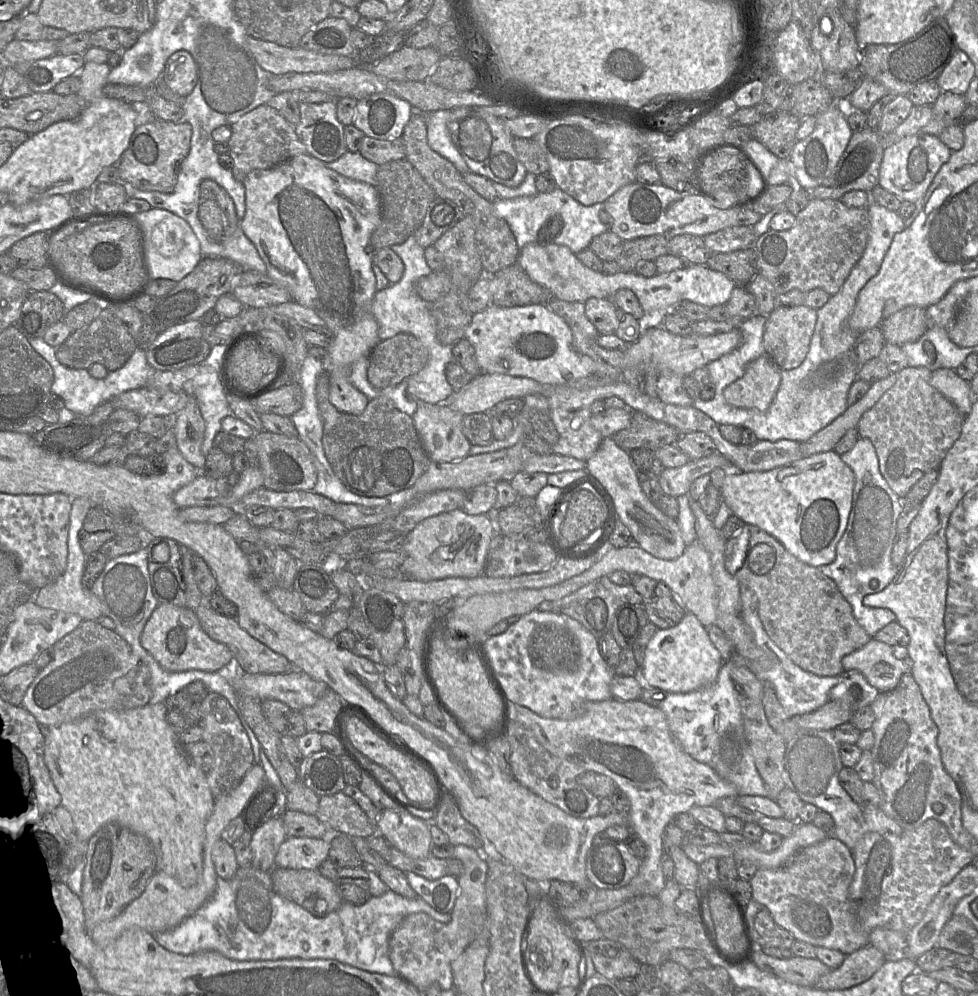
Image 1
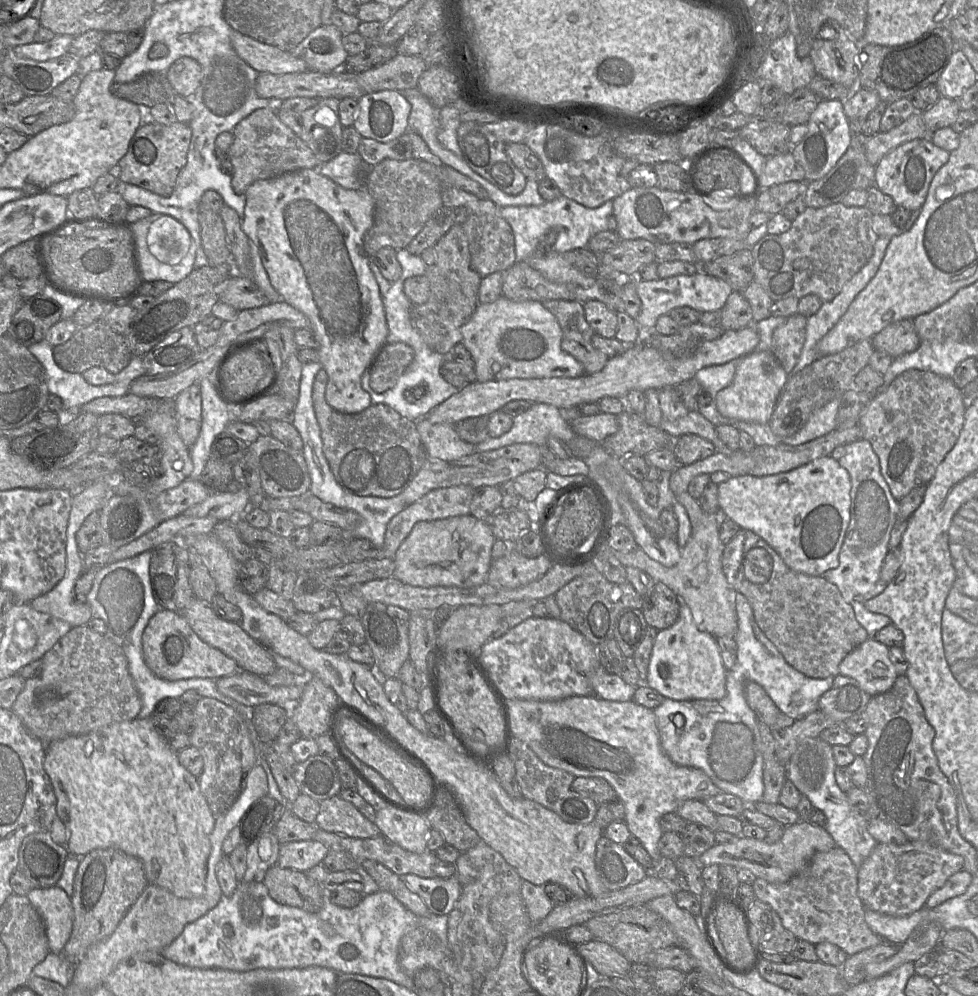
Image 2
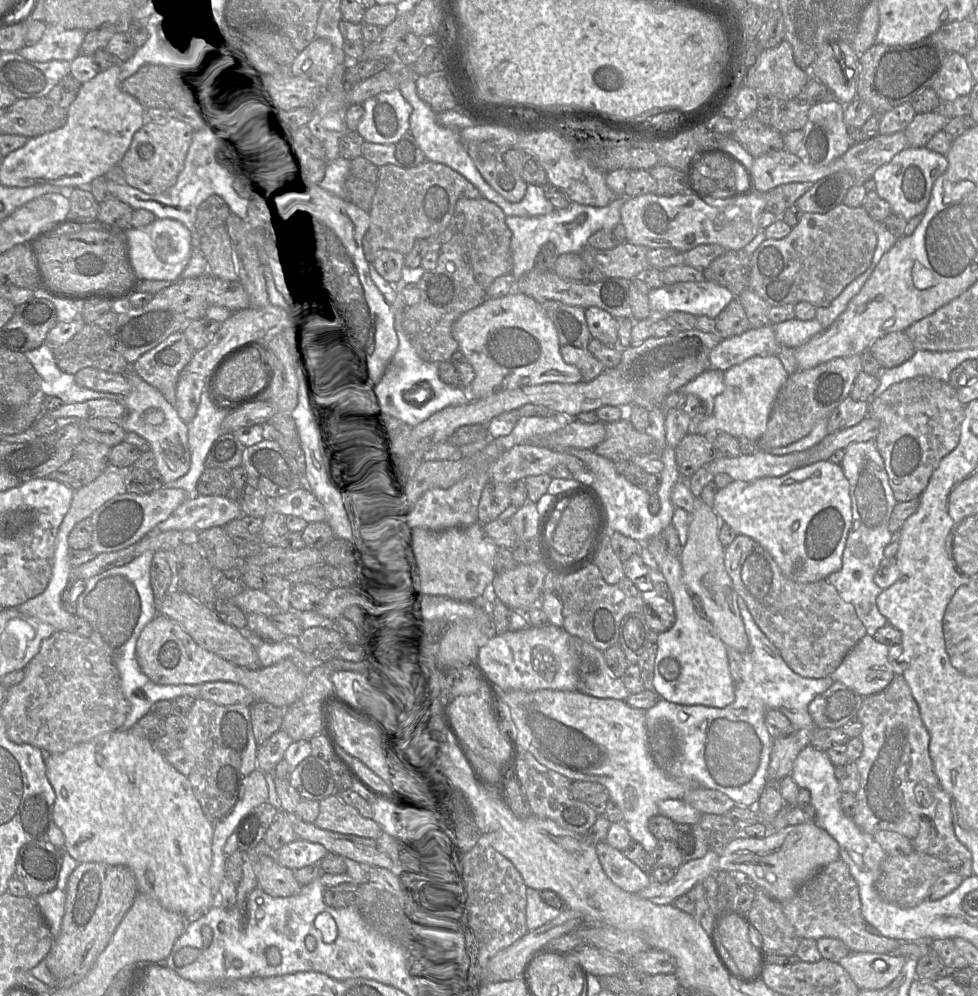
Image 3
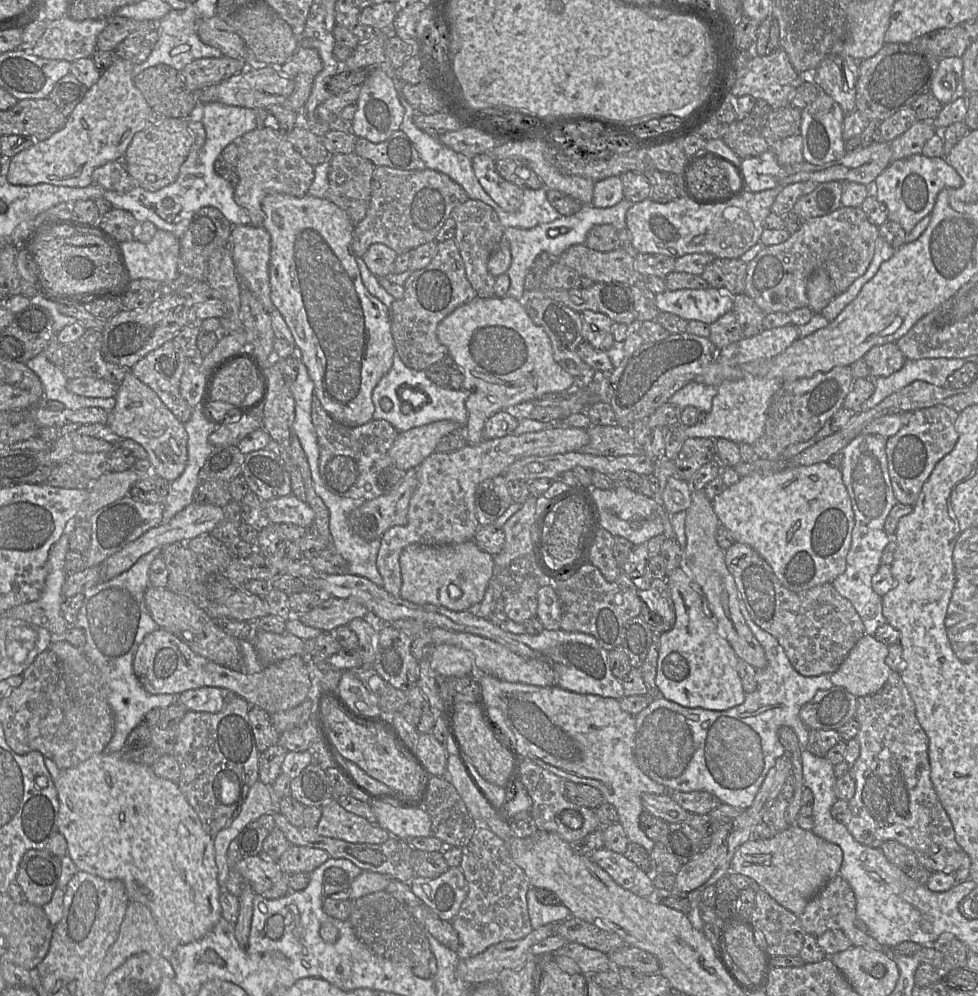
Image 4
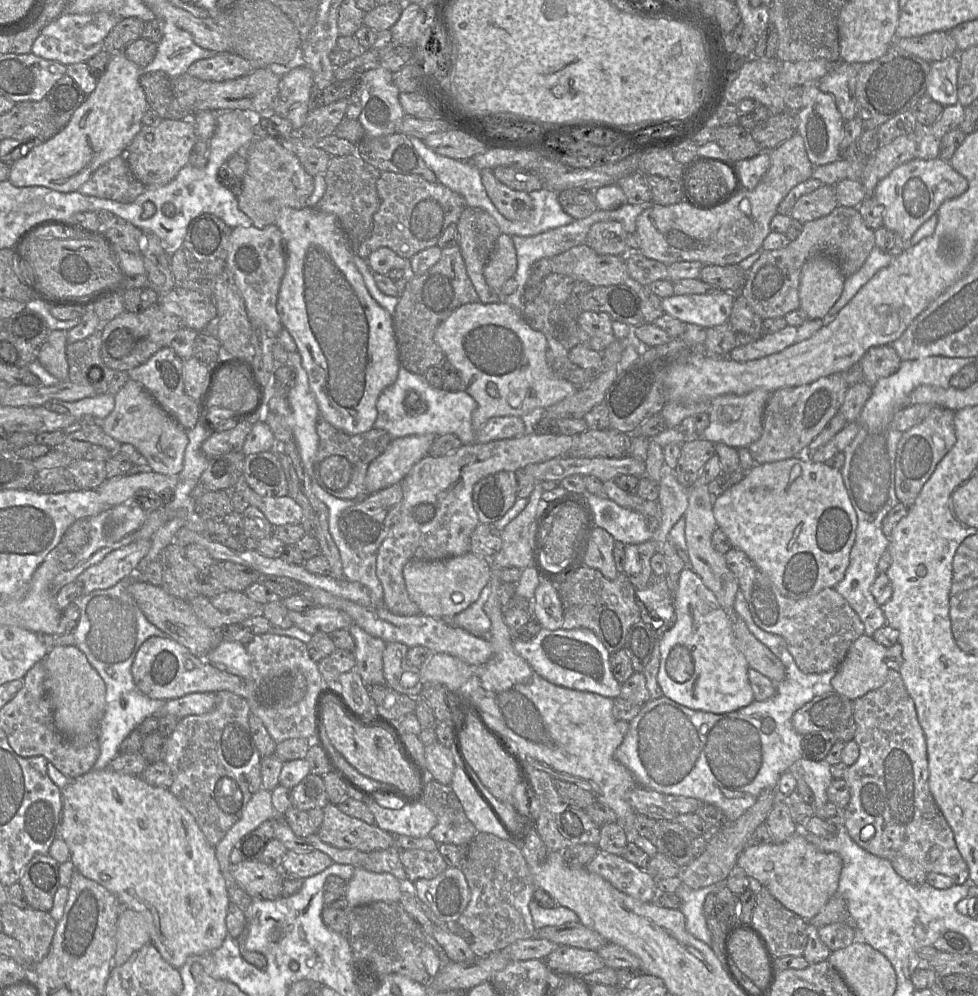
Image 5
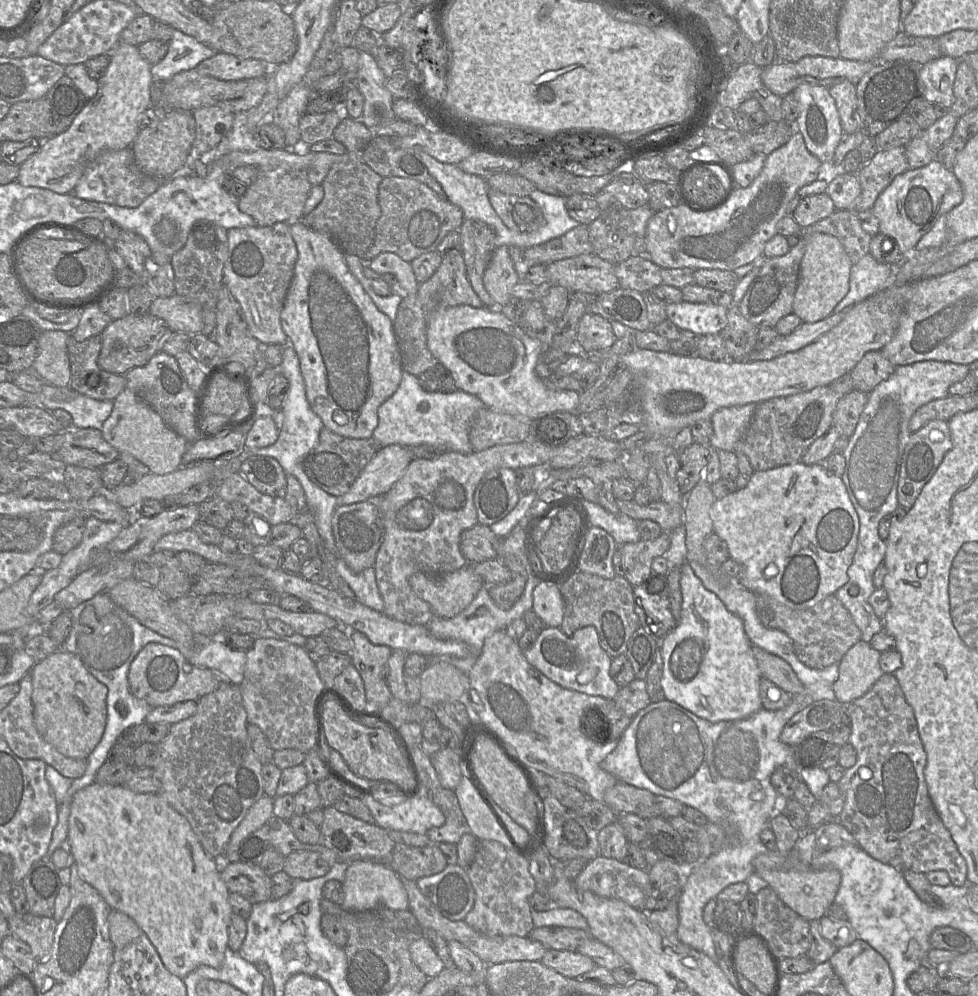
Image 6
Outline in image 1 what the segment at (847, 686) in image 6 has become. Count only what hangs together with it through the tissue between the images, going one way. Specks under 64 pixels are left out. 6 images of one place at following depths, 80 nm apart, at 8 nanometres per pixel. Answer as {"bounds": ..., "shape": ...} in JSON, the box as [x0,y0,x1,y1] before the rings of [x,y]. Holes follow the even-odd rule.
{"bounds":[842,638,905,693],"shape":[[[873,638],[862,648],[843,657],[842,667],[844,671],[858,670],[861,672],[869,684],[880,693],[892,691],[905,673],[902,664],[894,657],[893,648]]]}

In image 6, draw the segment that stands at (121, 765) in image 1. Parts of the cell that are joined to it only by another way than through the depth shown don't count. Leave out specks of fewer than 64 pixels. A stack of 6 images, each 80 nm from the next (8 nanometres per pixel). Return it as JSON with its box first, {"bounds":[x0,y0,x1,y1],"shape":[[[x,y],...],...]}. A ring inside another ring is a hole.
{"bounds":[66,782,233,979],"shape":[[[93,782],[77,791],[70,804],[66,847],[76,863],[81,878],[94,887],[112,910],[117,910],[131,917],[147,935],[156,948],[167,970],[183,979],[201,965],[219,968],[224,961],[228,947],[228,927],[233,914],[229,903],[229,890],[220,876],[220,860],[209,856],[200,844],[187,819],[174,810],[158,793],[136,793],[124,785],[101,785]]]}

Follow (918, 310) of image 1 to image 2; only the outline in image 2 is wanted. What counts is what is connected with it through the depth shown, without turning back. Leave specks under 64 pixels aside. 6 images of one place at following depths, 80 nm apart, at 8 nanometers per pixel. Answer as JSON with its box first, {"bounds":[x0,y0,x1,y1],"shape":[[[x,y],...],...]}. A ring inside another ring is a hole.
{"bounds":[872,319,919,359],"shape":[[[914,319],[891,323],[872,338],[874,351],[885,352],[893,359],[915,351],[919,344]]]}

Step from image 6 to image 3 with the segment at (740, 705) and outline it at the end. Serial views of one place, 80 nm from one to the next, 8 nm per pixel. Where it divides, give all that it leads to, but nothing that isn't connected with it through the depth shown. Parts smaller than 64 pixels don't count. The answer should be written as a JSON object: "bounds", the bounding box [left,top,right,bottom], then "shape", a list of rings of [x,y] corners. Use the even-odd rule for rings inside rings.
{"bounds":[644,536,735,708],"shape":[[[660,536],[644,543],[659,566],[672,594],[675,608],[673,626],[659,633],[654,664],[654,691],[672,703],[724,708],[735,699],[735,681],[730,671],[727,646],[714,632],[711,624],[700,615],[696,598],[683,582],[680,558],[665,549]]]}

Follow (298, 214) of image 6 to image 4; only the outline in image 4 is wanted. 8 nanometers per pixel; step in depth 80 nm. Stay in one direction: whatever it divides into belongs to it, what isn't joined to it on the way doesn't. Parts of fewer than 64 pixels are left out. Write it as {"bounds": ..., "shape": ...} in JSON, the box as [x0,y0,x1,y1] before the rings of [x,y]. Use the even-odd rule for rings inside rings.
{"bounds":[234,129,315,227],"shape":[[[254,129],[238,139],[239,154],[235,166],[239,183],[234,189],[236,203],[242,207],[254,227],[262,227],[265,214],[263,199],[270,194],[281,193],[301,198],[308,194],[315,177],[315,167],[310,165],[287,140],[285,135],[272,129]]]}

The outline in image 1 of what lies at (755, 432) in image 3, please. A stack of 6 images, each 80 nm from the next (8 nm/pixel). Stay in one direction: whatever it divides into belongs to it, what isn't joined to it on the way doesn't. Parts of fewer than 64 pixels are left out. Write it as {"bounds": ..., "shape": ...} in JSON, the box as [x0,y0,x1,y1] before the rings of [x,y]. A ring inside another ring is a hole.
{"bounds":[723,353,781,411],"shape":[[[765,353],[750,362],[744,375],[728,385],[723,395],[732,406],[765,411],[781,382],[781,369]]]}

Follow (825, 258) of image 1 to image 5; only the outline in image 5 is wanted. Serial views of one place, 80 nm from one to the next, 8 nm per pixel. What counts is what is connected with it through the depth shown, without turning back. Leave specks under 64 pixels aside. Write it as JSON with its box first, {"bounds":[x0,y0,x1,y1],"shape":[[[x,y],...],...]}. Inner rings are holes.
{"bounds":[740,206,875,320],"shape":[[[837,206],[829,215],[803,224],[801,234],[786,247],[763,251],[746,273],[740,290],[751,309],[763,320],[784,317],[799,309],[799,286],[803,265],[815,255],[836,260],[845,278],[856,273],[875,247],[875,231],[868,228],[858,207]]]}

